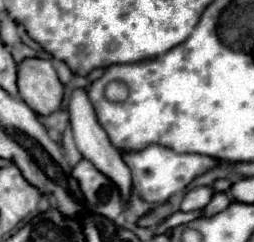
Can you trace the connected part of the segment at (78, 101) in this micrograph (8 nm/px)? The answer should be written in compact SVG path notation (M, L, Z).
M75 90L71 94L71 102L69 102L69 116L71 116L71 130L73 130L73 138L75 138L75 144L79 148L79 152L83 154L83 158L91 160L95 164L97 170L101 170L107 178L111 178L119 190L121 190L121 196L127 198L129 192L131 192L131 172L129 172L129 166L125 164L121 152L111 144L107 132L99 126L97 118L95 118L95 112L93 112L93 106L87 98L87 92L85 90Z

